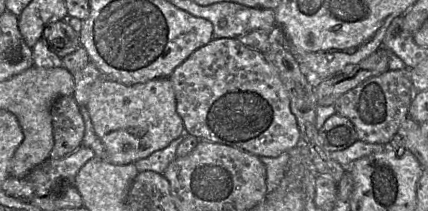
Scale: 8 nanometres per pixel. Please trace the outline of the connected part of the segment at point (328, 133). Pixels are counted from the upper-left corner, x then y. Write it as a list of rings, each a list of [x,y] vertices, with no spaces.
[[[337,113],[327,118],[318,134],[329,152],[344,150],[358,140],[350,120]]]

